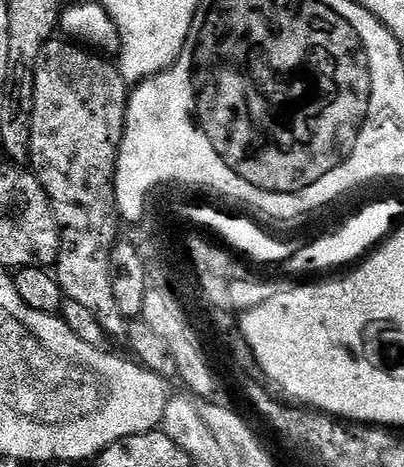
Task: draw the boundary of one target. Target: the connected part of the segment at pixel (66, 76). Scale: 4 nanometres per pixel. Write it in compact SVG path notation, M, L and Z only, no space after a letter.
M52 39L45 43L45 47L39 53L39 58L35 64L35 90L33 91L33 115L31 116L31 160L30 168L33 170L36 179L41 183L41 187L47 192L47 197L51 201L51 206L55 212L55 218L59 224L59 259L53 266L55 278L59 281L59 286L63 288L63 295L66 300L81 303L99 320L103 326L106 336L126 338L128 318L117 311L117 302L113 295L113 279L111 278L111 250L117 244L115 236L119 233L121 218L119 209L115 206L115 164L119 158L119 144L123 138L123 128L127 118L127 98L129 96L129 82L119 74L118 64L111 65L106 56L92 51L78 43L72 43L67 39Z

